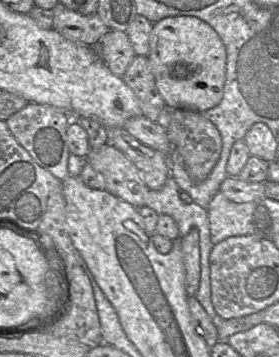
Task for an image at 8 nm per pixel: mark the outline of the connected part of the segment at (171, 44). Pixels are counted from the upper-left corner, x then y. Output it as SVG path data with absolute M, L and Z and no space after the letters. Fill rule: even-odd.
M171 16L153 24L147 56L167 106L204 112L220 103L226 81L226 47L218 33L195 16Z

